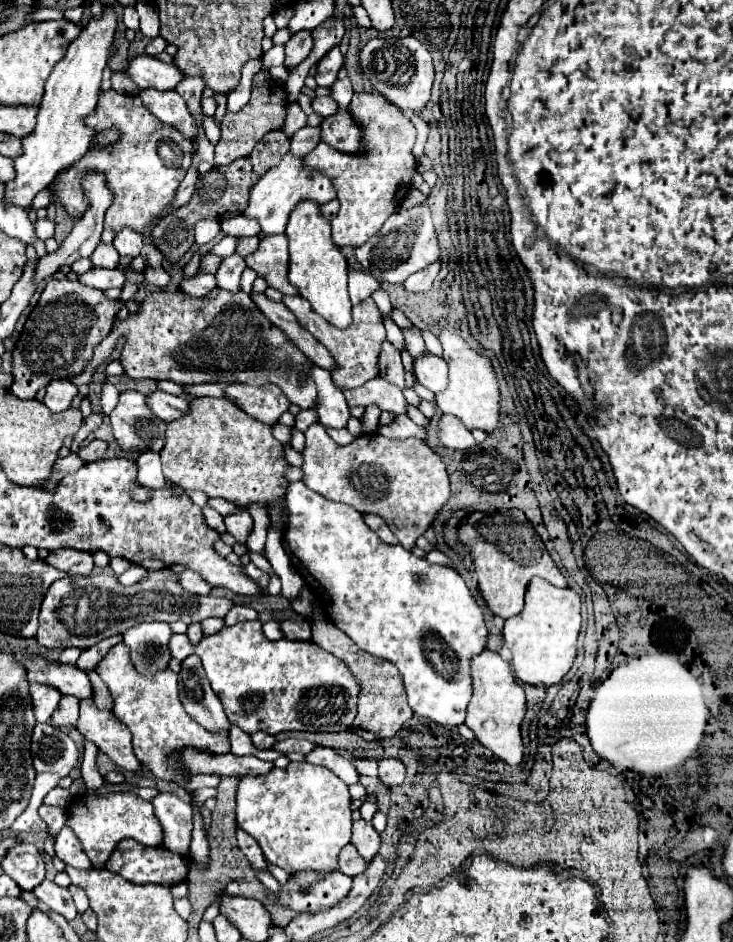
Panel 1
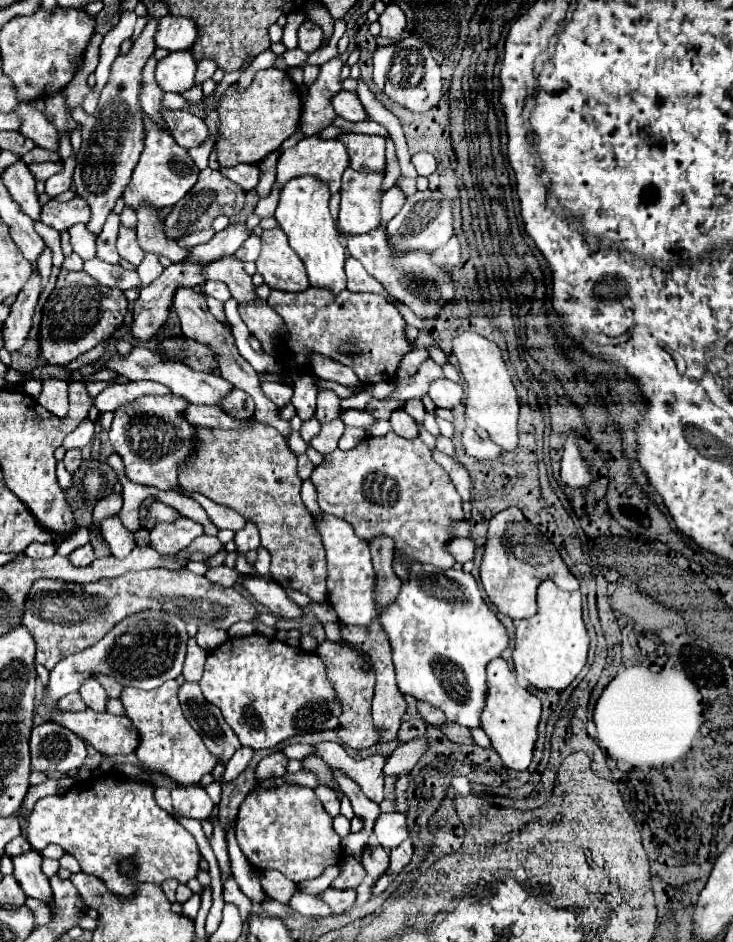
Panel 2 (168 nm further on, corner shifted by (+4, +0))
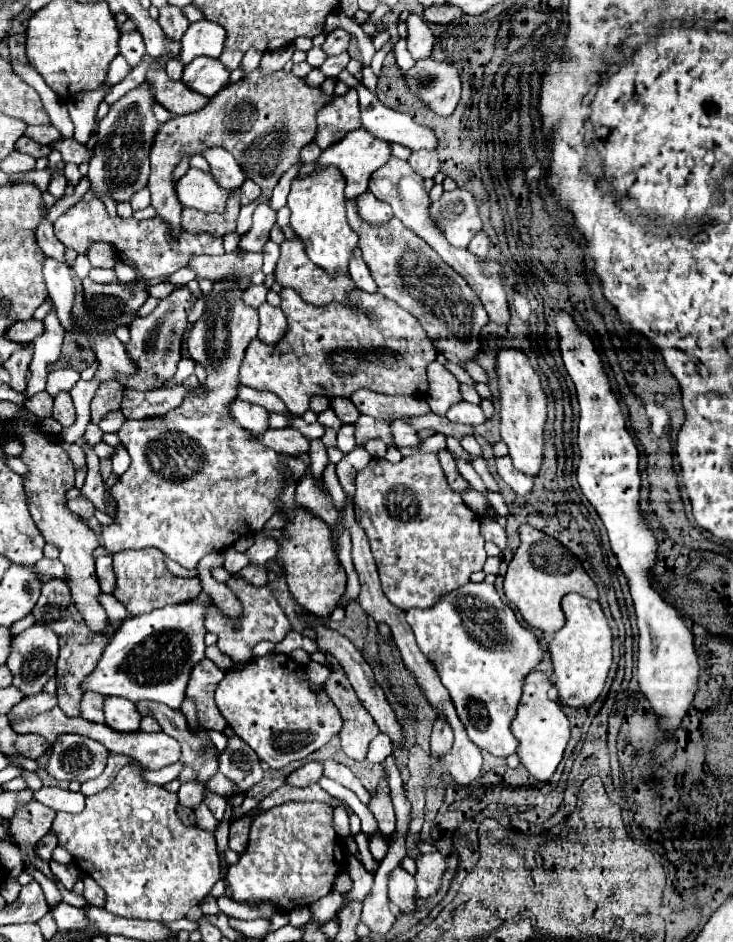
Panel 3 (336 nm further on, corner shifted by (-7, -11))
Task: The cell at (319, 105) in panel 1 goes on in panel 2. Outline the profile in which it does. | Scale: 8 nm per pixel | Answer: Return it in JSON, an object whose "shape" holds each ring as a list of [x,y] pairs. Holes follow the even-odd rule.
{"shape":[[[340,90],[334,98],[332,98],[332,108],[338,116],[342,116],[344,120],[350,122],[360,122],[360,120],[368,120],[368,114],[364,110],[364,106],[360,104],[358,96],[354,92],[348,90]]]}

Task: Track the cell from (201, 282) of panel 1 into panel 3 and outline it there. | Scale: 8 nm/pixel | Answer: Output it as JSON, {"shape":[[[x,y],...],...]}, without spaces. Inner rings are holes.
{"shape":[[[251,285],[245,293],[243,293],[243,301],[251,307],[259,307],[261,303],[265,303],[265,297],[267,297],[267,291],[269,287],[265,285]]]}

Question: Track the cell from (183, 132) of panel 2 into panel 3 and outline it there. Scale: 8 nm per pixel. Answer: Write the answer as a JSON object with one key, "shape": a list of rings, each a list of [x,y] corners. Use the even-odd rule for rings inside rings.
{"shape":[[[221,147],[207,149],[207,151],[203,153],[203,157],[209,161],[211,173],[215,173],[215,179],[217,179],[223,187],[239,189],[239,187],[247,181],[247,175],[245,175],[243,169],[237,165],[237,161],[235,161],[227,151],[223,151]]]}

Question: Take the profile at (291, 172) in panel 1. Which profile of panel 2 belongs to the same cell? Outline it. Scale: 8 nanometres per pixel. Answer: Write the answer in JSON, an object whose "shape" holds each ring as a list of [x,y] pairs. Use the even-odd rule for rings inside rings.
{"shape":[[[310,136],[310,138],[302,138],[294,148],[288,148],[280,154],[276,184],[278,188],[284,188],[284,184],[288,184],[294,178],[314,176],[328,184],[330,194],[336,194],[340,190],[340,176],[344,168],[348,168],[348,154],[346,154],[346,148],[338,140],[320,140],[316,136]]]}

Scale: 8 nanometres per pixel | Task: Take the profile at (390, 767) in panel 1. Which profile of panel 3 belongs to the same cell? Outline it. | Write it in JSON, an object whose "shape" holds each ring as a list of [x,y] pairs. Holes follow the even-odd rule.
{"shape":[[[437,715],[435,725],[433,725],[433,733],[431,733],[433,755],[443,757],[451,749],[451,743],[453,743],[453,731],[451,731],[451,727],[445,723],[445,719],[441,715]]]}

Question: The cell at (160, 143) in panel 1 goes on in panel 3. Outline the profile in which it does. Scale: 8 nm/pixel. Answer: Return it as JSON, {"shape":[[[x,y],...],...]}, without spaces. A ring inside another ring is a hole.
{"shape":[[[189,169],[183,179],[175,183],[177,197],[183,207],[193,207],[205,213],[223,213],[233,189],[221,187],[211,173]]]}

